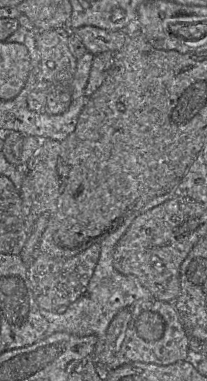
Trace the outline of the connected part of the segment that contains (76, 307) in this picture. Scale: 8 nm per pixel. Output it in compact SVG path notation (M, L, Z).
M172 191L153 198L143 207L130 214L117 230L102 239L100 242L100 256L85 293L70 304L64 313L40 309L41 315L45 317L49 323L46 336L55 332L66 332L77 336L95 335L98 341L93 355L94 358L97 359L104 347L107 329L115 315L124 308L131 308L139 300L153 297L151 292L140 283L137 277L122 274L114 267L113 255L115 247L135 218L173 197L175 197L175 195Z

